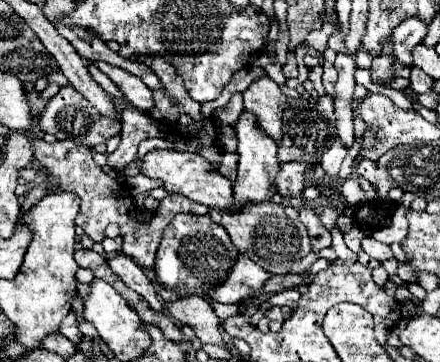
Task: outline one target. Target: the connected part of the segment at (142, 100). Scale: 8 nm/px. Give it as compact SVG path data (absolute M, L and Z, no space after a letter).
M99 61L97 67L121 89L123 97L127 101L131 101L137 109L143 109L143 111L149 111L153 107L153 95L151 95L151 89L135 75L123 71L121 67L113 67L105 61Z

